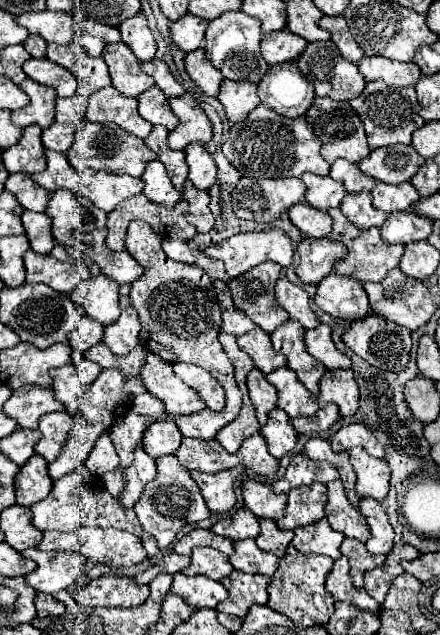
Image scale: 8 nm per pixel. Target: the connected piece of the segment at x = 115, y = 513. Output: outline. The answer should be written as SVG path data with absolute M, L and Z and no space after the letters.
M84 464L78 470L72 470L64 478L56 480L52 492L44 500L40 500L34 506L30 506L30 510L32 510L32 524L38 530L42 530L42 532L46 532L46 530L74 532L78 526L118 528L118 530L126 530L126 532L136 534L142 540L142 546L148 552L148 556L156 556L158 554L158 546L156 546L154 536L144 532L144 528L138 524L136 512L132 508L124 508L120 504L120 500L116 500L106 488L102 488L100 478L90 474Z

